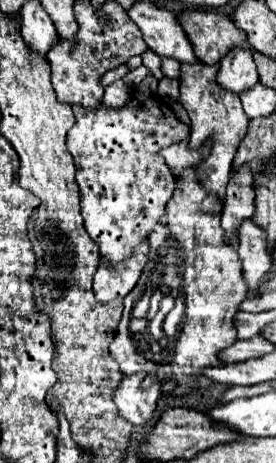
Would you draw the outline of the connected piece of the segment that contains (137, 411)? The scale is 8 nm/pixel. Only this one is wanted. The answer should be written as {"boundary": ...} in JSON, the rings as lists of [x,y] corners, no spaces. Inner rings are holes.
{"boundary":[[[133,374],[125,376],[113,396],[121,418],[125,418],[129,424],[133,424],[139,430],[151,428],[151,418],[157,408],[157,400],[161,398],[161,384],[151,386],[149,390],[141,390],[141,380],[145,374]]]}

